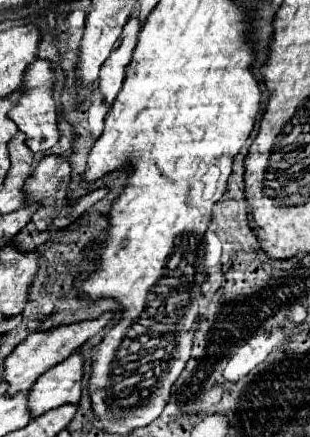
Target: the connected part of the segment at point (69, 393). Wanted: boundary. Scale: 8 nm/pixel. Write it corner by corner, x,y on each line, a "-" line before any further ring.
73,352
67,360
47,370
29,392
31,416
41,416
61,404
79,402
83,380
83,352

